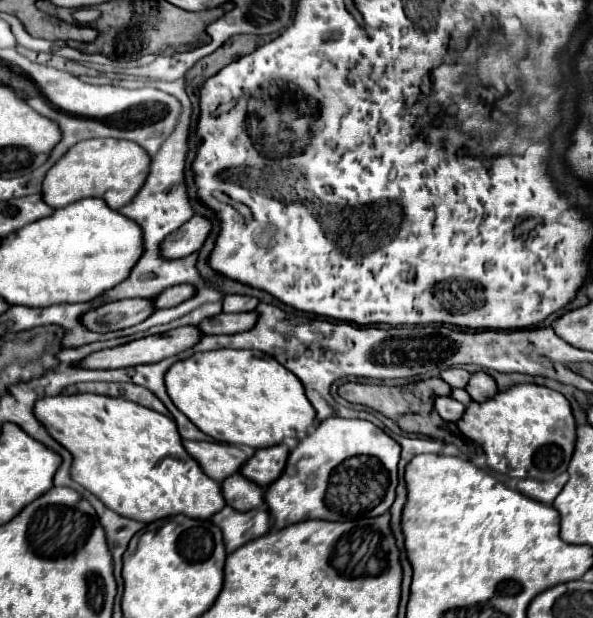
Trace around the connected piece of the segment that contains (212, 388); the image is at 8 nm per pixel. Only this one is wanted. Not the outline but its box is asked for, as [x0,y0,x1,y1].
[165,349,315,449]

